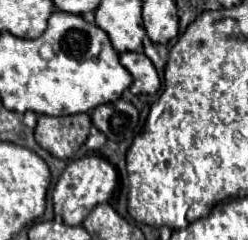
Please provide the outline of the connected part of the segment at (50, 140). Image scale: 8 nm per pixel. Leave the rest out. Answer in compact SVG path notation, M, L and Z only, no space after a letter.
M88 113L66 115L66 117L40 115L34 135L40 147L50 151L54 157L68 161L74 157L78 147L82 147L82 143L86 141L90 127L92 121Z

